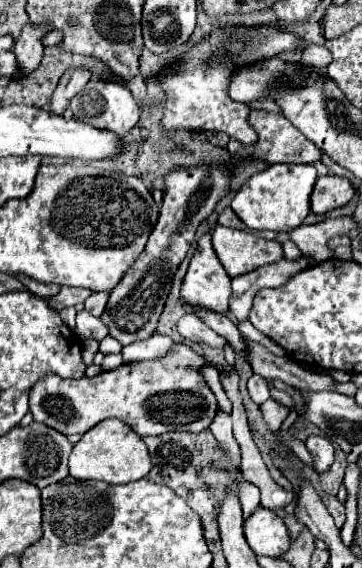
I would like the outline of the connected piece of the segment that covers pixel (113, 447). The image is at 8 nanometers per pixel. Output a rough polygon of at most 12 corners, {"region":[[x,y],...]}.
{"region":[[119,419],[91,427],[69,455],[75,479],[147,477],[143,439]]}

